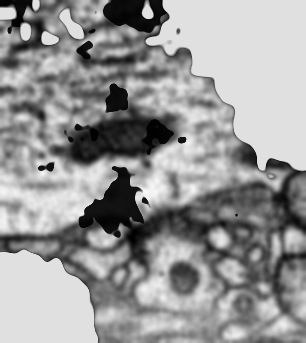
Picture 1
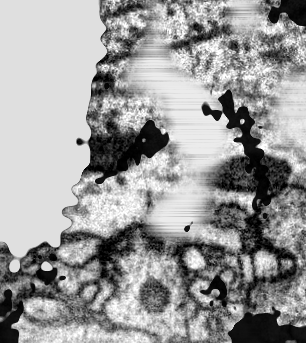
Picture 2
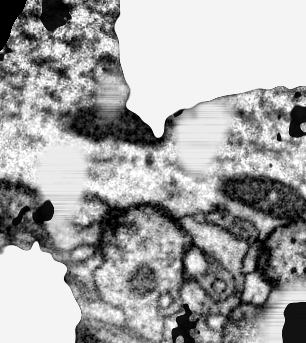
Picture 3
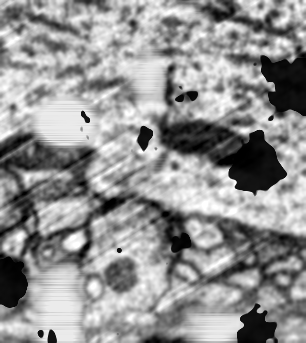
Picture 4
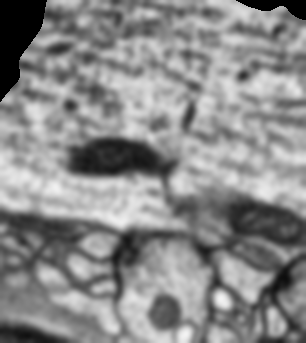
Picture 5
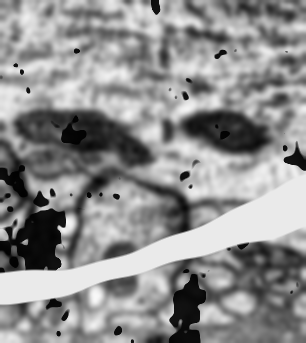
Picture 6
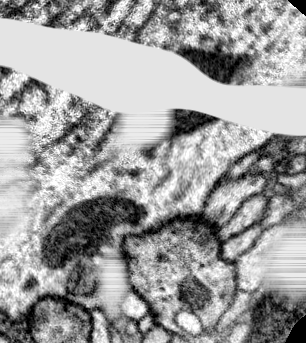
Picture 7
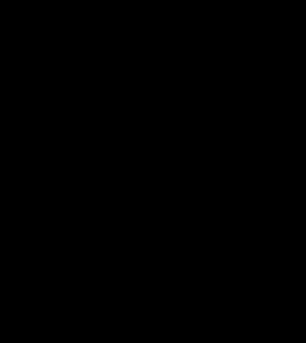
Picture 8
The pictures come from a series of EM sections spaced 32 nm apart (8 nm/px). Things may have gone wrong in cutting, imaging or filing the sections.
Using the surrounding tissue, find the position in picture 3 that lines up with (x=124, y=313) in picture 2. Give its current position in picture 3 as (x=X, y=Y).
(x=108, y=286)

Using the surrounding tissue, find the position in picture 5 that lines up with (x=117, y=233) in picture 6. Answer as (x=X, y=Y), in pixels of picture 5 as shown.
(x=175, y=287)

